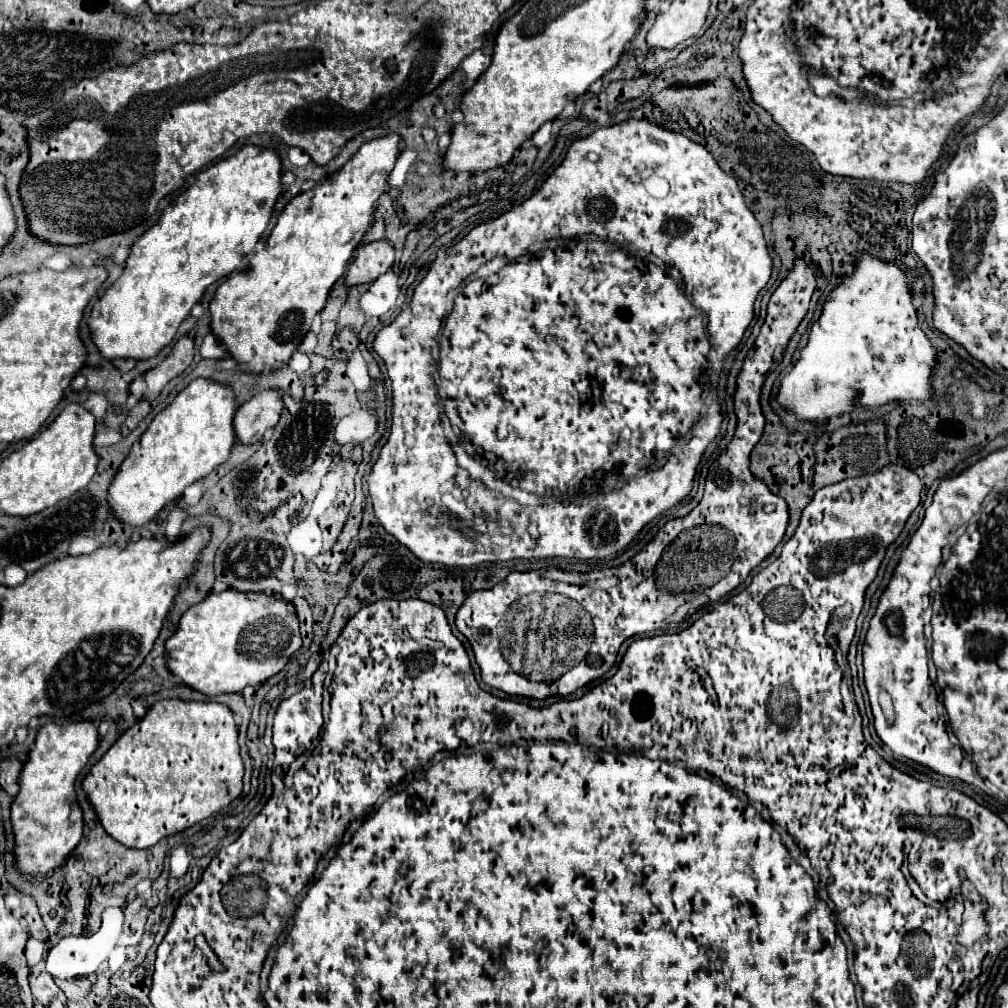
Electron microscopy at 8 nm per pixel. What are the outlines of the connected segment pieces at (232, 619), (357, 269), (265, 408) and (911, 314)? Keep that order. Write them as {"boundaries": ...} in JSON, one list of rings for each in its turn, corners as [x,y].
{"boundaries":[[[[224,590],[220,594],[206,596],[200,604],[188,608],[176,632],[166,640],[166,666],[188,688],[206,696],[218,696],[226,692],[242,692],[246,686],[260,686],[274,674],[278,674],[288,658],[302,646],[298,618],[290,612],[286,600],[266,596],[262,592],[238,592]]],[[[386,240],[370,242],[358,248],[356,258],[348,266],[348,274],[344,278],[346,286],[374,282],[380,274],[388,272],[394,262],[394,248]]],[[[264,390],[234,414],[234,436],[238,444],[256,444],[268,428],[274,428],[282,412],[282,394],[278,390]]],[[[858,256],[852,276],[844,276],[844,284],[832,290],[822,316],[810,330],[808,346],[802,350],[800,360],[782,380],[778,404],[794,410],[798,420],[824,422],[830,416],[846,414],[852,410],[856,398],[862,406],[874,408],[890,400],[928,400],[932,394],[930,374],[936,362],[936,350],[918,326],[918,316],[912,306],[910,286],[906,274],[894,264],[880,262],[872,256]]]]}

